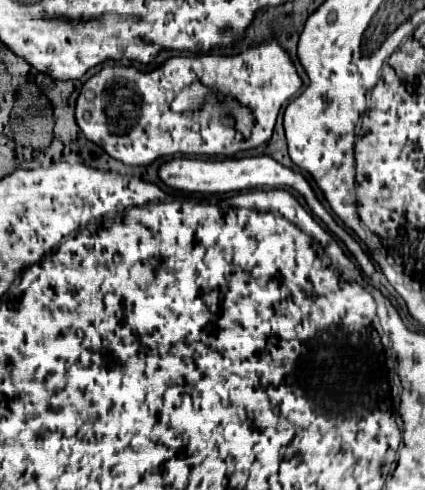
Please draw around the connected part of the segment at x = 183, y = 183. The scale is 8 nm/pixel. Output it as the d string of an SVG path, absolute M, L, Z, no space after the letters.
M260 155L260 157L242 157L242 159L194 159L194 157L178 157L178 159L172 159L168 163L164 163L160 167L160 179L176 189L176 191L190 191L190 193L230 193L230 191L244 191L244 189L258 189L258 187L268 187L268 189L288 189L292 187L294 191L298 191L308 207L312 209L312 213L316 217L320 217L326 227L348 247L348 251L356 257L356 261L360 263L360 269L372 277L374 273L374 265L370 261L370 257L364 253L364 249L354 241L352 235L348 235L344 231L344 227L340 227L334 217L324 209L324 205L316 199L310 183L304 179L304 175L300 171L294 171L294 169L288 169L280 163L276 163L272 157L266 157L266 155Z

